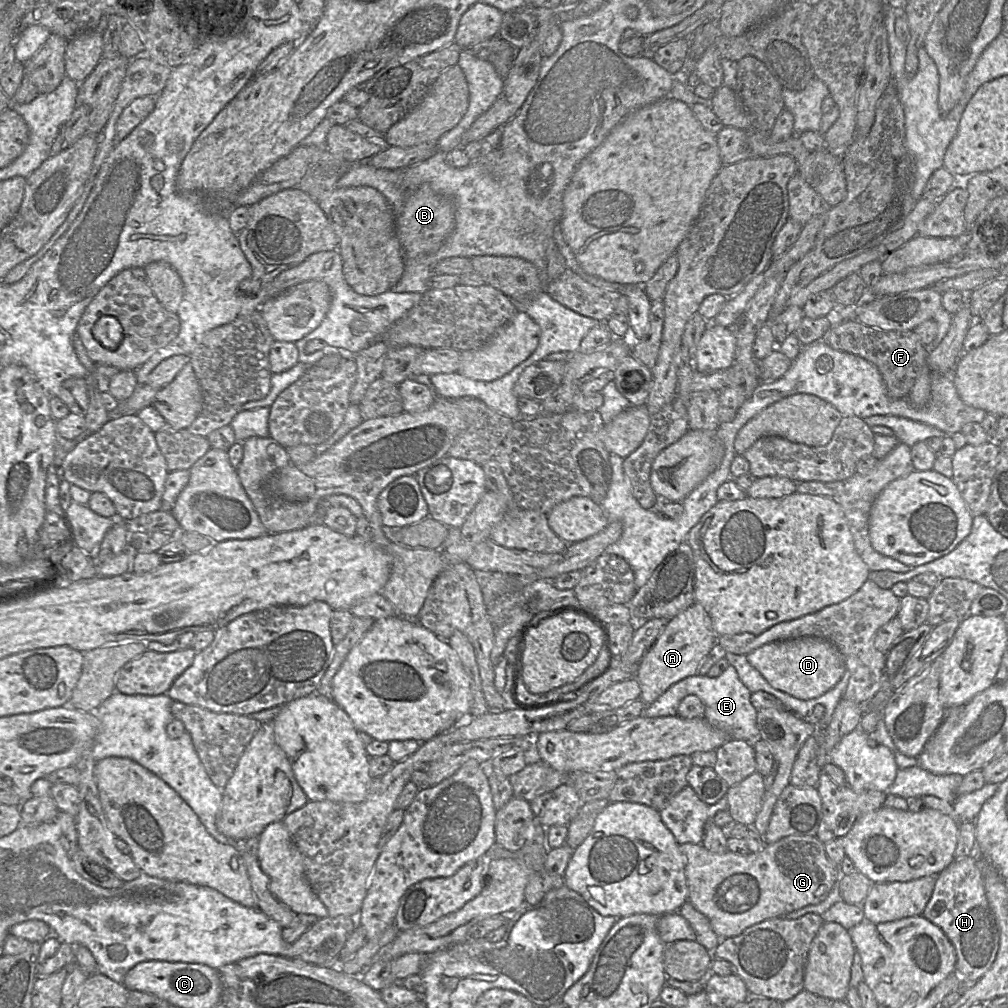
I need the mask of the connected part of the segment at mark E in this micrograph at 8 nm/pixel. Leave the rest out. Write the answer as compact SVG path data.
M729 664L727 669L718 677L708 675L693 675L673 684L653 703L647 705L641 714L647 718L677 716L682 699L688 695L696 695L705 706L704 719L713 727L726 733L728 738L753 742L759 738L757 713L751 703L751 692L741 682L736 669Z

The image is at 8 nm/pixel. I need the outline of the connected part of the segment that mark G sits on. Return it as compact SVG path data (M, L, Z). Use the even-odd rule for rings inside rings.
M787 836L756 853L739 855L708 851L702 844L679 845L686 858L688 901L710 921L721 939L808 905L822 902L841 877L840 866L827 856L816 836Z

